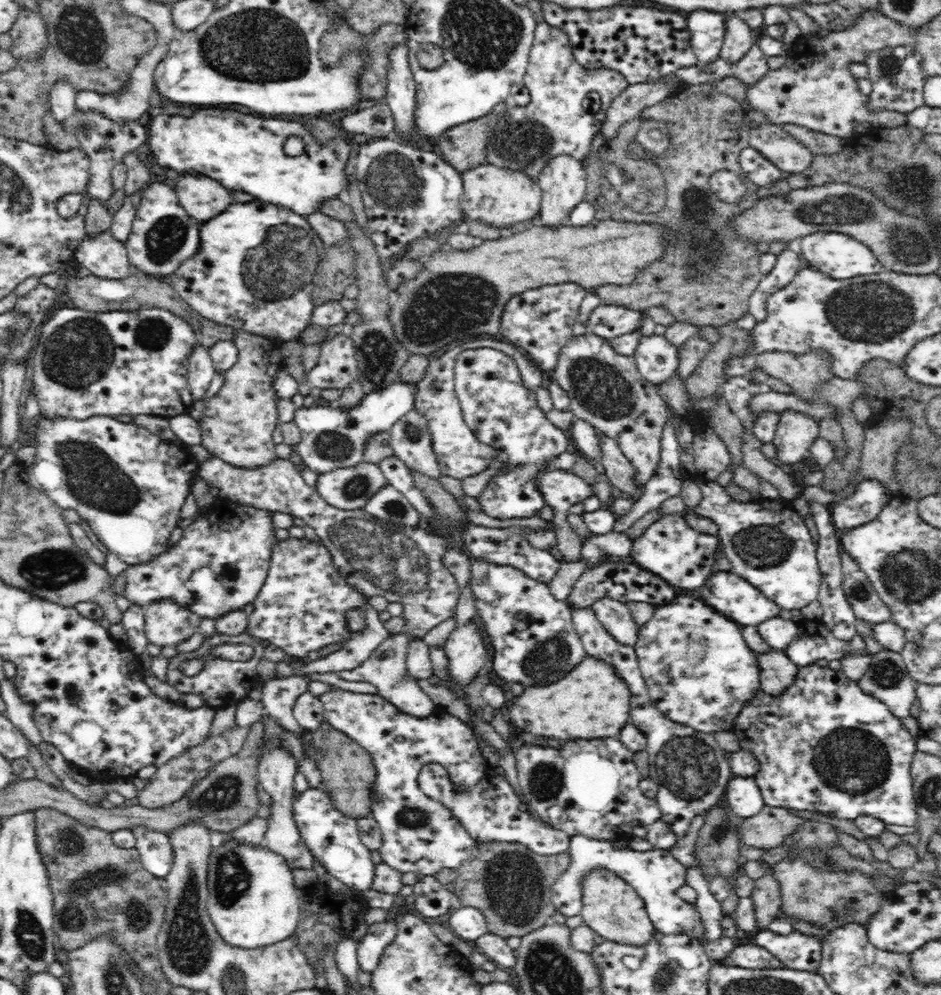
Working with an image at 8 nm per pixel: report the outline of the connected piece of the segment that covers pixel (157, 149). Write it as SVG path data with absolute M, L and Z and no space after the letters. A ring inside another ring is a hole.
M198 110L194 116L168 116L160 114L150 124L150 140L148 140L151 154L156 163L165 169L172 169L176 174L184 174L190 170L196 170L196 174L208 174L210 178L216 178L222 186L228 186L230 190L242 190L246 194L252 194L258 200L272 202L278 206L288 206L288 210L296 210L297 214L312 215L320 211L320 206L331 199L338 199L342 190L349 185L346 174L346 163L349 159L350 143L346 139L334 139L330 144L318 144L318 140L296 122L288 120L274 120L274 118L254 118L250 114L234 112L234 110ZM288 136L308 136L306 142L310 146L304 148L302 156L286 156L282 150L282 142Z

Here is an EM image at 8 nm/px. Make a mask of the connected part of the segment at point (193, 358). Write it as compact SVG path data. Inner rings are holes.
M196 344L188 357L186 367L191 395L195 400L202 399L217 373L208 347Z

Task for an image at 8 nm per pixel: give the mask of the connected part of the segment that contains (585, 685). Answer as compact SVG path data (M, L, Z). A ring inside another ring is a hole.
M586 657L560 681L547 686L526 688L519 697L510 697L508 709L510 719L522 732L531 732L536 736L550 736L556 740L576 740L576 738L608 738L618 737L621 729L628 724L629 718L629 687L621 681L612 667L596 658Z

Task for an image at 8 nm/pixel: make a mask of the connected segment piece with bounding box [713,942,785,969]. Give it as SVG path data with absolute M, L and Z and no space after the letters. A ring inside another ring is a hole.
M745 942L744 945L737 944L736 948L732 949L725 959L713 961L722 962L726 966L738 966L745 969L785 967L776 956L770 954L765 948L752 944L751 942Z

